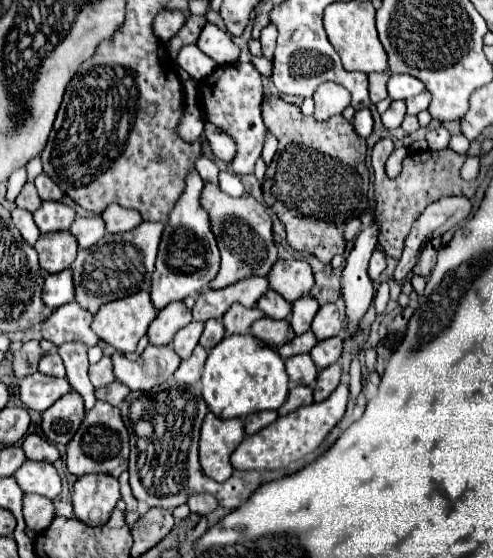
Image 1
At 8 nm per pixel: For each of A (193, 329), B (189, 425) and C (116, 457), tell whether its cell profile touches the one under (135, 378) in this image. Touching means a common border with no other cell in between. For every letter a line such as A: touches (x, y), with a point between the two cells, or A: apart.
A: touches (175, 352)
B: touches (152, 388)
C: apart

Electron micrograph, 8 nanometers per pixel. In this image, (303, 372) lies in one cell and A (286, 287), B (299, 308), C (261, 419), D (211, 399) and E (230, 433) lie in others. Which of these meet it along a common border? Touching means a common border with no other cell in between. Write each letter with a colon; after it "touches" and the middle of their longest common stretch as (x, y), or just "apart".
A: apart
B: apart
C: apart
D: touches (286, 373)
E: apart

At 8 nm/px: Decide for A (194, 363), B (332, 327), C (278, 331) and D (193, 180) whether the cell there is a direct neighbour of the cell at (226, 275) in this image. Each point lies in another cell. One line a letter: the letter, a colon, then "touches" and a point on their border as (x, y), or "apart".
A: apart
B: apart
C: apart
D: touches (213, 234)

